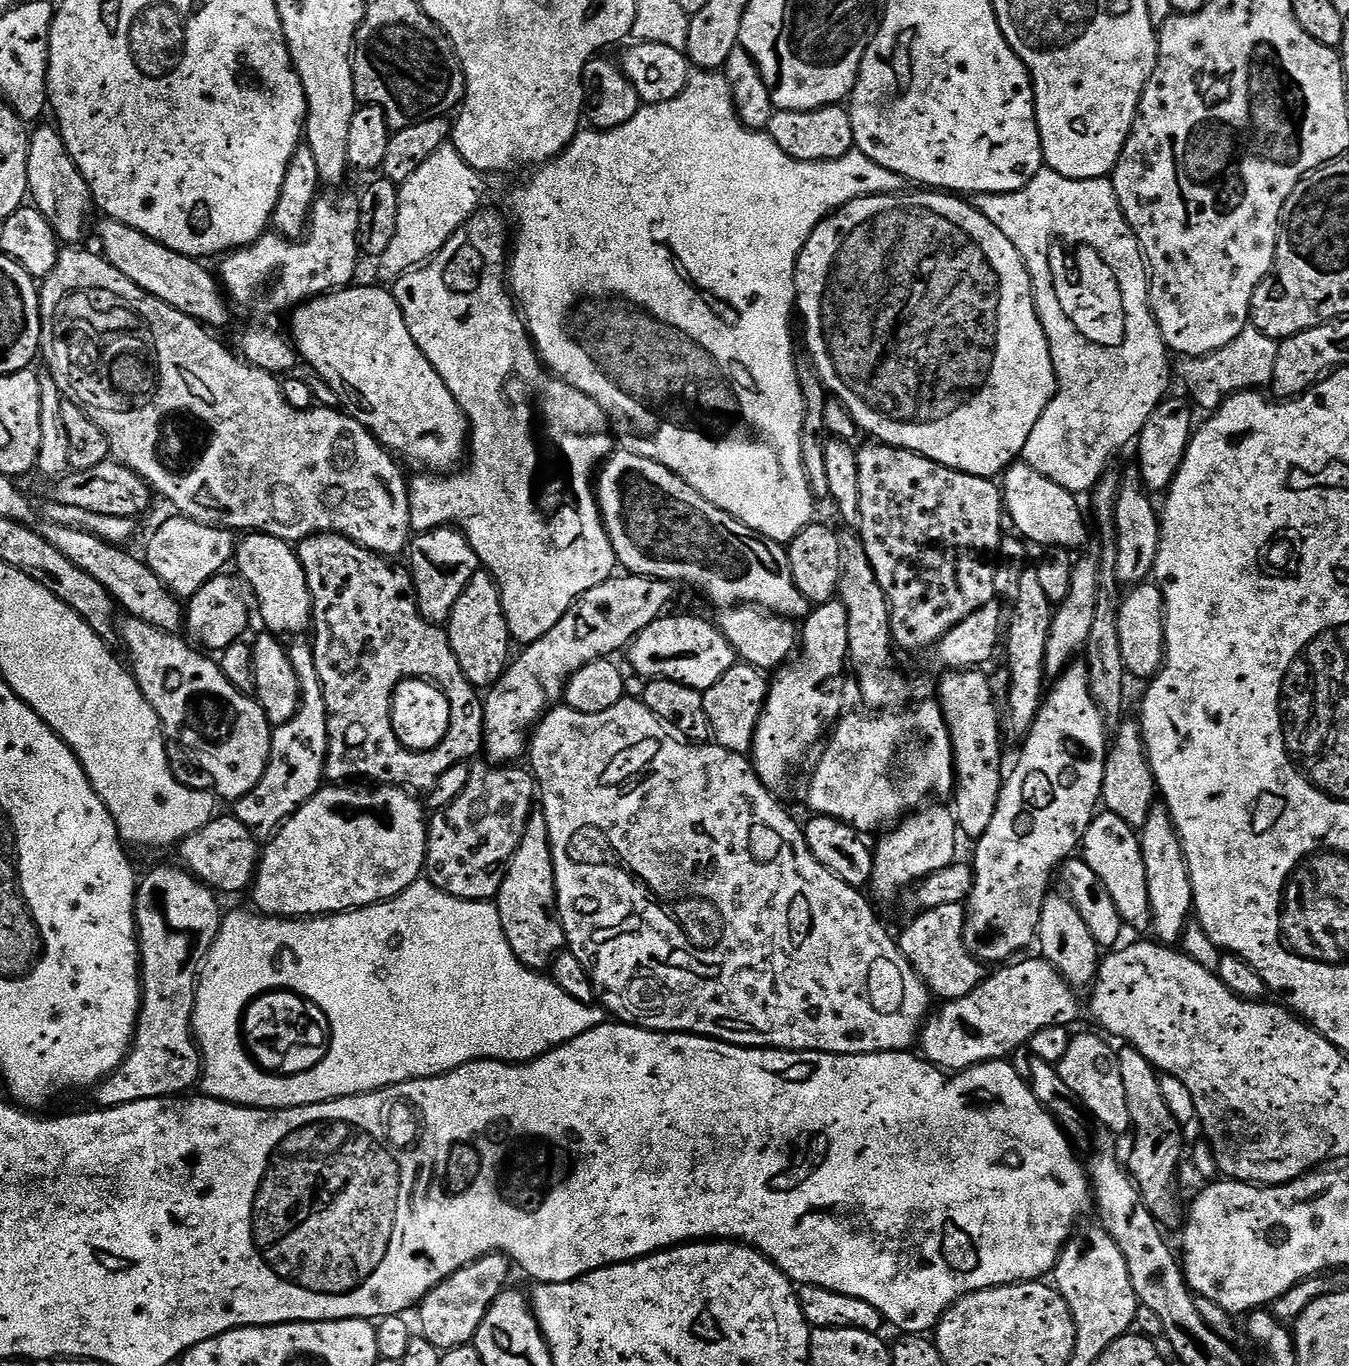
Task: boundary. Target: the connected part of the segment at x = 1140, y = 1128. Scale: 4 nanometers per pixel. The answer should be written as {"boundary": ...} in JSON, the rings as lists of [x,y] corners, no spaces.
{"boundary":[[[1131,1046],[1121,1047],[1116,1057],[1126,1090],[1126,1107],[1130,1109],[1132,1119],[1132,1153],[1128,1160],[1126,1156],[1127,1170],[1157,1224],[1165,1229],[1179,1229],[1182,1224],[1182,1208],[1180,1212],[1180,1200],[1176,1197],[1176,1171],[1180,1168],[1180,1159],[1186,1156],[1184,1136],[1180,1133],[1183,1132],[1182,1125],[1174,1122],[1174,1116],[1162,1099],[1160,1078],[1151,1062],[1142,1058],[1138,1049]]]}

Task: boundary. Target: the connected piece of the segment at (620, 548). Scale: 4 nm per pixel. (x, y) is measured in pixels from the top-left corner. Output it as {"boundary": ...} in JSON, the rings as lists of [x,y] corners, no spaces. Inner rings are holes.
{"boundary":[[[616,450],[599,469],[594,487],[596,500],[600,503],[600,517],[604,519],[604,529],[614,546],[616,563],[625,573],[671,580],[677,586],[685,584],[708,596],[709,602],[717,604],[720,610],[755,606],[793,622],[803,621],[807,617],[810,605],[802,590],[794,586],[787,547],[760,536],[730,514],[718,510],[718,506],[706,502],[698,490],[691,488],[682,477],[666,466],[650,458],[642,458],[637,452]]]}

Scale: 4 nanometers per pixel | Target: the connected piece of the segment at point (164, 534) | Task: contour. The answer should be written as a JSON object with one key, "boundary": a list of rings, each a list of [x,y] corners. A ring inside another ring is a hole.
{"boundary":[[[172,514],[156,528],[148,540],[146,563],[150,570],[178,598],[190,598],[206,586],[210,578],[221,575],[236,555],[237,537],[227,528],[212,528],[189,516]]]}

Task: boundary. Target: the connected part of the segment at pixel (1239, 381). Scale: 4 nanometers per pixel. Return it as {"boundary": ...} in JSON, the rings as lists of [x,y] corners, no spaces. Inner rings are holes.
{"boundary":[[[1249,324],[1242,334],[1238,334],[1238,337],[1227,343],[1222,350],[1204,357],[1179,357],[1173,363],[1173,377],[1184,384],[1189,392],[1187,395],[1198,408],[1200,406],[1205,412],[1213,412],[1227,397],[1237,392],[1253,391],[1271,383],[1278,344],[1279,341],[1262,334]]]}

